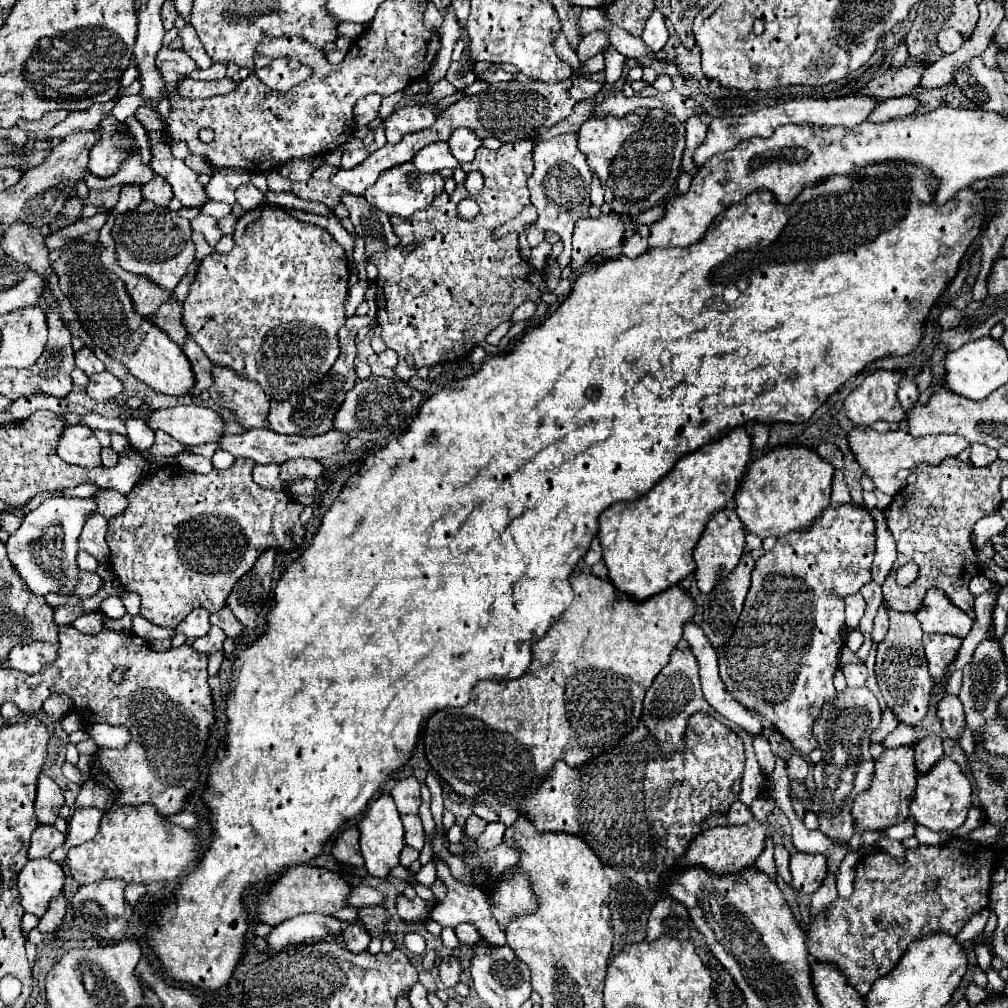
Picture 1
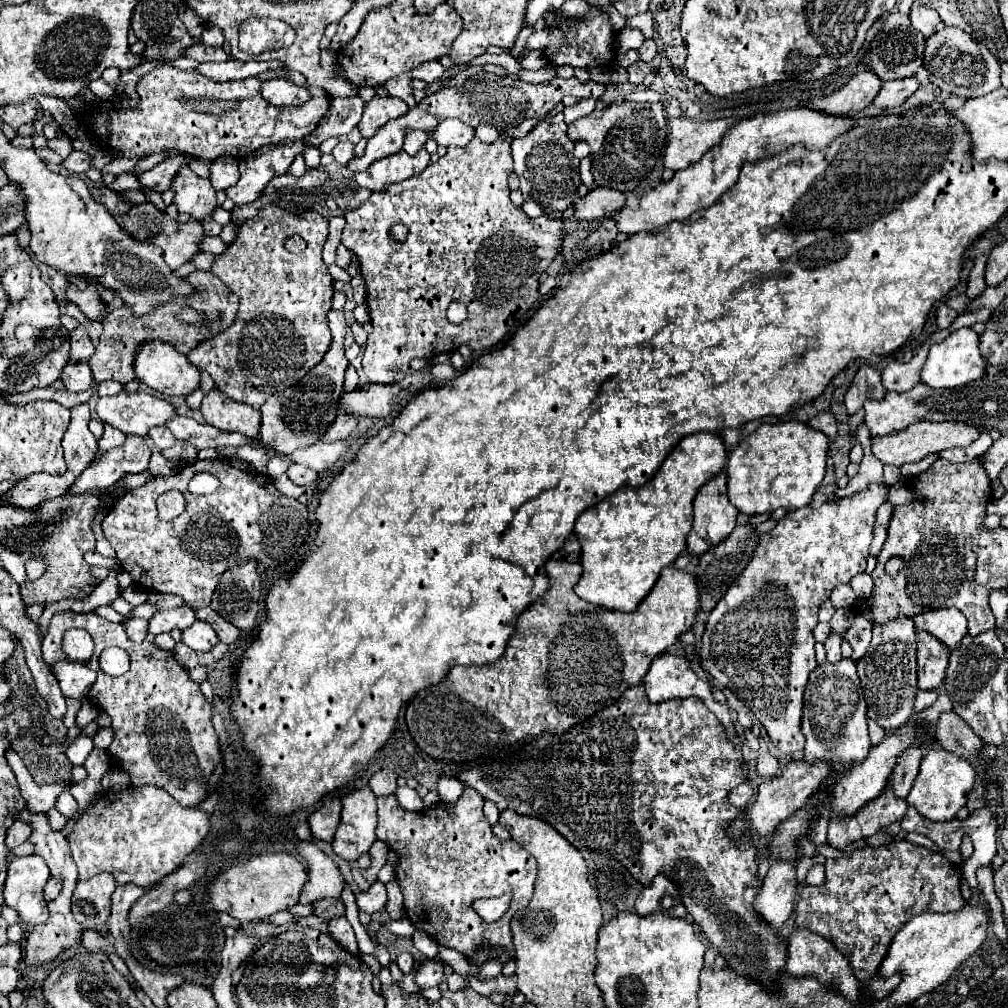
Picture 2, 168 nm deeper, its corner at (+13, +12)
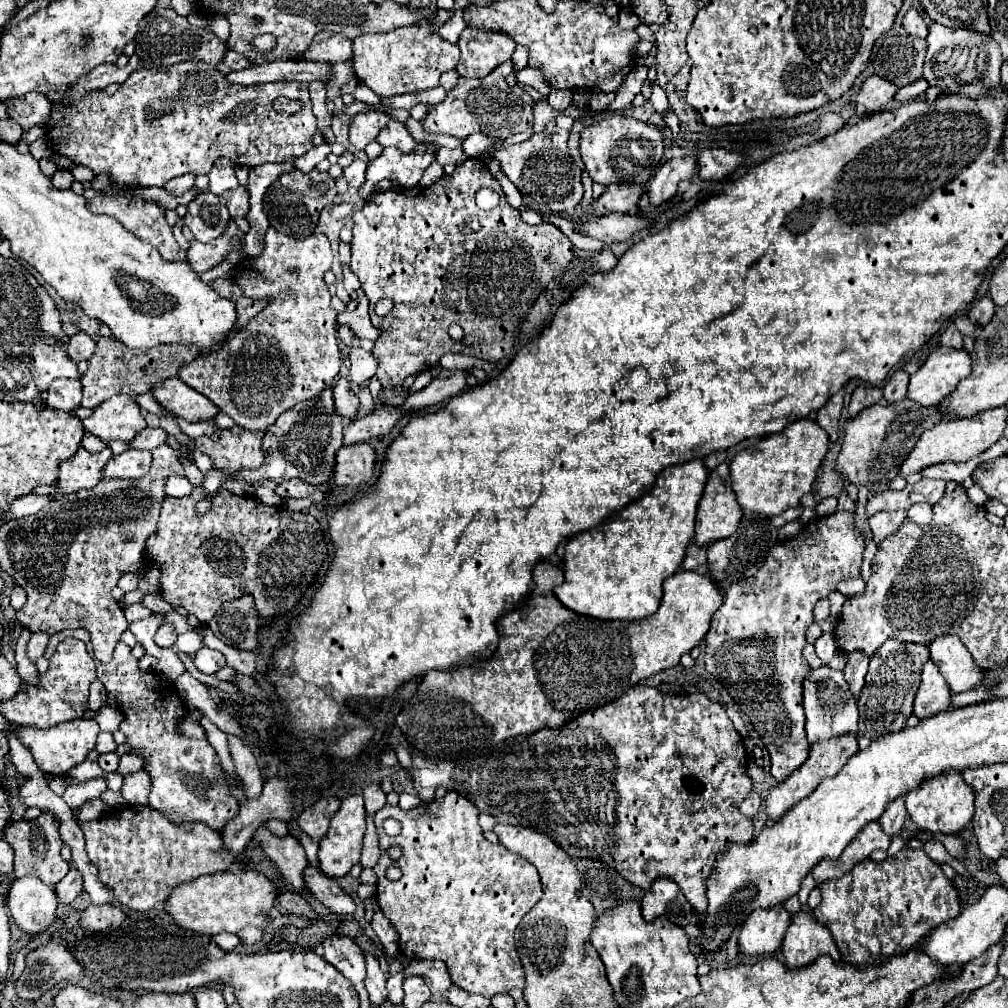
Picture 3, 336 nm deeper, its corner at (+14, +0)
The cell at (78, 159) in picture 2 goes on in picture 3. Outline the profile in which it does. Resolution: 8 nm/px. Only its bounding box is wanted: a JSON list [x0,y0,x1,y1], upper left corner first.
[52,170,74,190]

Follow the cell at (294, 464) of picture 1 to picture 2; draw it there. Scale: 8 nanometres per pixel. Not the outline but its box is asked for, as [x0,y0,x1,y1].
[291,442,347,472]

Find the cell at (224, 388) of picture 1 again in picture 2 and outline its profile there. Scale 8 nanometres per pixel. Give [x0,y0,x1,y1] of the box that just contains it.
[201,388,259,438]

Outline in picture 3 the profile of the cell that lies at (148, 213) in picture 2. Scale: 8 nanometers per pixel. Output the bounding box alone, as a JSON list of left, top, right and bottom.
[188,236,240,274]

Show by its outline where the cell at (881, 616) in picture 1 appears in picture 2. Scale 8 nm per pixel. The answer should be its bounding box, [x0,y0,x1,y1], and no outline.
[845,614,873,660]

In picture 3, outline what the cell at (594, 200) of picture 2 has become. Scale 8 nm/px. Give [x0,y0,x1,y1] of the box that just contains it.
[594,184,646,216]

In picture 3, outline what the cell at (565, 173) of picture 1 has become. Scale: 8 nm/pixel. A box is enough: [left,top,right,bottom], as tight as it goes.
[492,128,584,214]

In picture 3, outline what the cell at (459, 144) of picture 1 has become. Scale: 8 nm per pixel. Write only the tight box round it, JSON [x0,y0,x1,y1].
[462,134,500,158]

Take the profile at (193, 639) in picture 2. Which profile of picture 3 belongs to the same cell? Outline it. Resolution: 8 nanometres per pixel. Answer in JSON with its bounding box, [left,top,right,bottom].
[196,646,226,674]

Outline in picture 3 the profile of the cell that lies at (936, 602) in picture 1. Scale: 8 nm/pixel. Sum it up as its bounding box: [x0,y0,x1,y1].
[930,638,984,692]

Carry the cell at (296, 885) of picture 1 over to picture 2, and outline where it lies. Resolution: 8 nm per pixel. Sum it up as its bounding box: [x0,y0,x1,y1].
[209,852,309,924]

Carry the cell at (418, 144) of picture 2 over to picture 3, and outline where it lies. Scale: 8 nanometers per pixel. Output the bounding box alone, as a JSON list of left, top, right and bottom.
[376,120,416,152]

